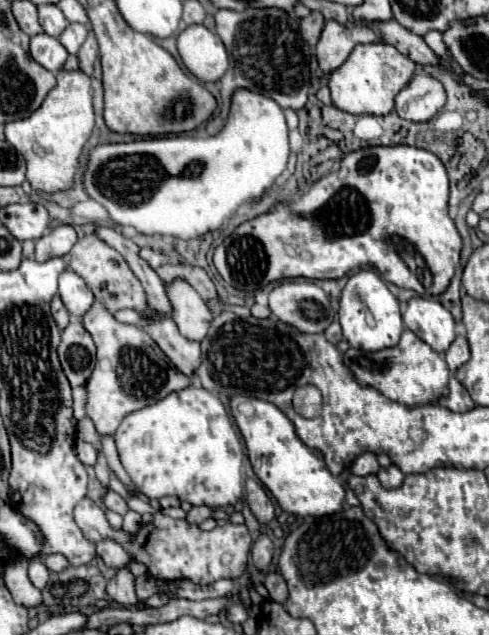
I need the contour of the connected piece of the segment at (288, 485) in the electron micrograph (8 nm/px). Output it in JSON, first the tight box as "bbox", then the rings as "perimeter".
{"bbox":[231,396,345,516],"perimeter":[[[233,396],[231,414],[245,438],[247,454],[257,478],[267,486],[285,512],[295,516],[323,516],[341,510],[345,486],[327,470],[323,456],[297,438],[293,424],[277,406],[259,398]]]}

